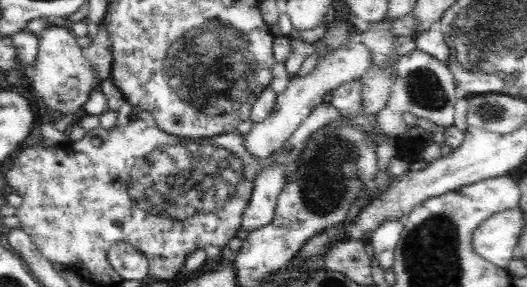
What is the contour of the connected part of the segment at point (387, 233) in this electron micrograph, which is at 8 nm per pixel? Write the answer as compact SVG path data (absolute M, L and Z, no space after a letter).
M392 218L383 220L369 235L369 242L374 248L374 257L384 270L393 267L395 250L402 230L401 221Z

